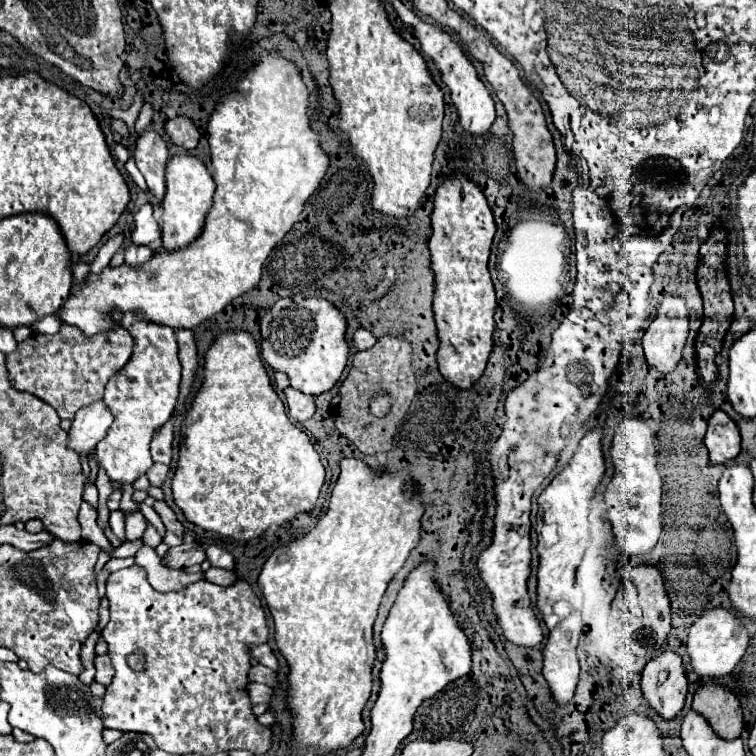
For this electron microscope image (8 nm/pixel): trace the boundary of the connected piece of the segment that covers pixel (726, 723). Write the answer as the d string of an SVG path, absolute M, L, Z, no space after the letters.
M706 683L694 693L692 709L700 713L714 733L726 741L740 737L742 733L742 711L734 693L726 691L716 683Z

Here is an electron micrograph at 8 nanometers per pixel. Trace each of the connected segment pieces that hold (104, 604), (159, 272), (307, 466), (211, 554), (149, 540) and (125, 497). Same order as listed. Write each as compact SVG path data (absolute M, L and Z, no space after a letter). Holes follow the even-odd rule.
M107 597L101 599L100 607L99 607L99 623L98 627L96 627L96 633L100 633L106 627L108 621L109 621L109 601Z
M264 55L260 63L250 69L242 81L238 81L236 91L218 103L210 117L208 143L212 153L212 177L216 191L200 239L190 243L190 247L184 247L184 251L158 251L148 263L144 263L142 273L140 269L122 265L116 269L106 267L100 277L88 277L80 289L74 291L74 297L64 303L60 319L80 327L88 337L92 337L110 329L112 323L118 321L112 317L112 309L116 309L120 315L140 309L148 321L174 329L194 329L200 321L210 319L222 311L232 299L254 289L260 281L262 263L276 247L276 243L282 241L282 237L298 221L306 199L316 191L328 169L328 157L320 149L318 135L310 129L306 107L308 89L296 65L278 55ZM104 313L110 315L110 321L104 319Z
M246 331L222 333L206 353L202 389L182 421L182 443L172 491L186 519L204 531L224 537L254 539L270 525L284 525L296 515L312 511L324 485L324 475L324 465L308 435L290 421L284 403L272 389L252 335Z
M200 543L200 547L204 549L208 561L212 563L212 567L222 567L222 569L234 569L234 559L228 551L224 551L222 547L218 545L206 545L206 543Z
M148 523L148 527L146 527L146 531L144 531L144 537L142 537L142 541L146 543L146 545L150 545L150 547L156 547L160 541L162 541L162 537L160 537L160 533L156 531L156 527L152 525L152 523Z
M122 485L122 499L120 502L119 509L128 512L128 511L139 511L138 505L132 500L132 494L134 493L134 488L132 485Z

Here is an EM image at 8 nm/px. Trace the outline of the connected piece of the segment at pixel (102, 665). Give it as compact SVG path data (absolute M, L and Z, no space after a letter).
M100 655L94 659L94 665L96 665L96 675L94 675L94 681L96 683L102 683L102 685L108 685L112 681L112 665L108 663L108 655Z

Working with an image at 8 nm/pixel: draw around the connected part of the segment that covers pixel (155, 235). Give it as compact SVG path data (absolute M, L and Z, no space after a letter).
M150 203L142 205L134 215L132 223L132 243L134 245L150 245L160 239L160 225L154 217L154 209Z

